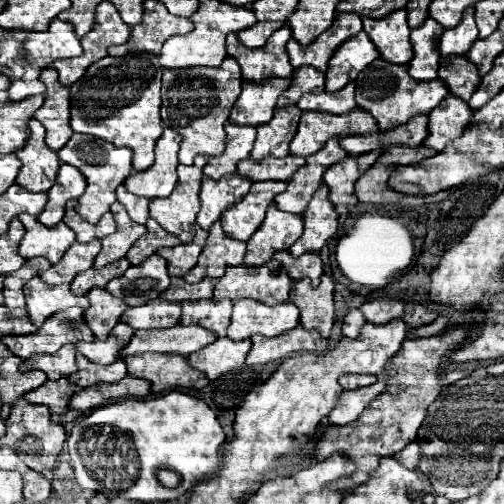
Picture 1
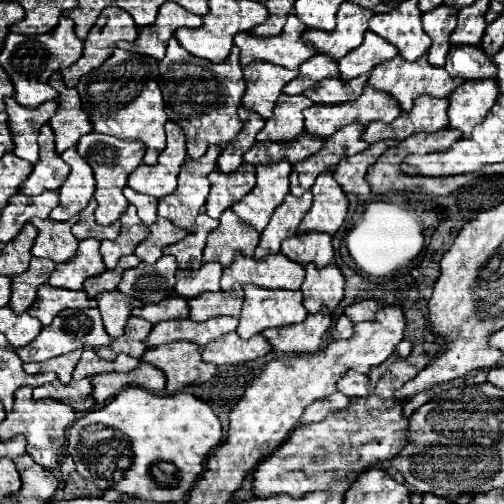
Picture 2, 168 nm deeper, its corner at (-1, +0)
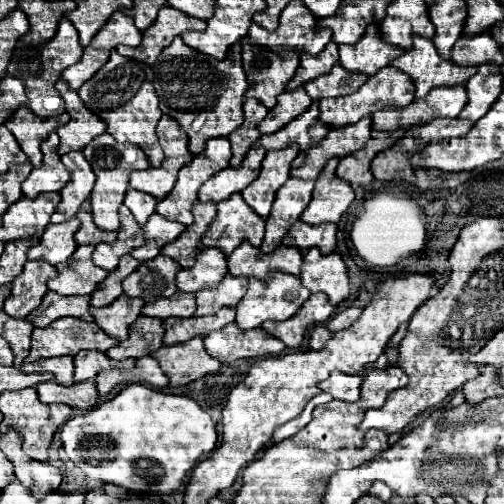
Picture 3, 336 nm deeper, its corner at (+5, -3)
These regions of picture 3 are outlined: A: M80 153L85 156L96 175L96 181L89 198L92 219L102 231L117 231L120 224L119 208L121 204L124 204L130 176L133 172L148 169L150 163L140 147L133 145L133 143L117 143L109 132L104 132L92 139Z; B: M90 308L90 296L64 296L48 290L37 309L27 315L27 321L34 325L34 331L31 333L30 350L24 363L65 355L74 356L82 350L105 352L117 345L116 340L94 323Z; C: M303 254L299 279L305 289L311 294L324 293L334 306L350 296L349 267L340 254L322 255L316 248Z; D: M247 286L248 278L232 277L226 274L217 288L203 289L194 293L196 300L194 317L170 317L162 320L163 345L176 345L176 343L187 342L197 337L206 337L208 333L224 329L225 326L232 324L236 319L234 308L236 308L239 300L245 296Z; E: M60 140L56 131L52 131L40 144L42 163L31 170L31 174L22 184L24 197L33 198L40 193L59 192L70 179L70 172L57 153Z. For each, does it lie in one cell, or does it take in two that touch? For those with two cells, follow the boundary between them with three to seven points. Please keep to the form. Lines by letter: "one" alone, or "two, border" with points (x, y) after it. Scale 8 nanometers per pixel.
A: one
B: two, border (93, 322), (68, 315), (60, 316), (44, 327), (34, 328)
C: one
D: two, border (233, 308), (223, 307), (212, 314), (195, 316)
E: one

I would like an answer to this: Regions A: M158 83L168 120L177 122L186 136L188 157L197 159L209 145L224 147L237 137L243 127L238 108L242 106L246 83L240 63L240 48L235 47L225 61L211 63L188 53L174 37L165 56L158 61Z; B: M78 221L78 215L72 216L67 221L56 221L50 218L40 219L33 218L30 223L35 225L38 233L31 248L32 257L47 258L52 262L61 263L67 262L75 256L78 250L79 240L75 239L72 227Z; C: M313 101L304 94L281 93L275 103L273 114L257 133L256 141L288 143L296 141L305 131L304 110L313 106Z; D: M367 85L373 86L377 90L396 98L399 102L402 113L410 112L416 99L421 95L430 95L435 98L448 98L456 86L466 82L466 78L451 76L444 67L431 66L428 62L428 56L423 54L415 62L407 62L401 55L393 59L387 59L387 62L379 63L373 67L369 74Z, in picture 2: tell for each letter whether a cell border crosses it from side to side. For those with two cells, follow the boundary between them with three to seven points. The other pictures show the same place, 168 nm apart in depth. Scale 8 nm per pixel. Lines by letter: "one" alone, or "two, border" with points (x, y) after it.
A: one
B: one
C: one
D: one

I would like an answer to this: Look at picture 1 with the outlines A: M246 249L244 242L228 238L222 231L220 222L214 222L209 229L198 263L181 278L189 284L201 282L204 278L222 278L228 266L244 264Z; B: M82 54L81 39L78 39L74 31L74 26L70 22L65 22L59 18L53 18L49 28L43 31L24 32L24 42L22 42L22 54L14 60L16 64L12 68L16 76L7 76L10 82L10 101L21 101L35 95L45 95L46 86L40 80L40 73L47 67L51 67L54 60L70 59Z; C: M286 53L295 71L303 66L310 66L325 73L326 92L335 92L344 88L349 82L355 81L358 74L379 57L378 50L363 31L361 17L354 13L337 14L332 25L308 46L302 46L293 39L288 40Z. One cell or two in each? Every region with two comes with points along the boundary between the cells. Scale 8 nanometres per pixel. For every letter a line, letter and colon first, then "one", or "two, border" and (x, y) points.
A: one
B: one
C: two, border (362, 31), (360, 30), (348, 37), (331, 54), (327, 61), (325, 72)

